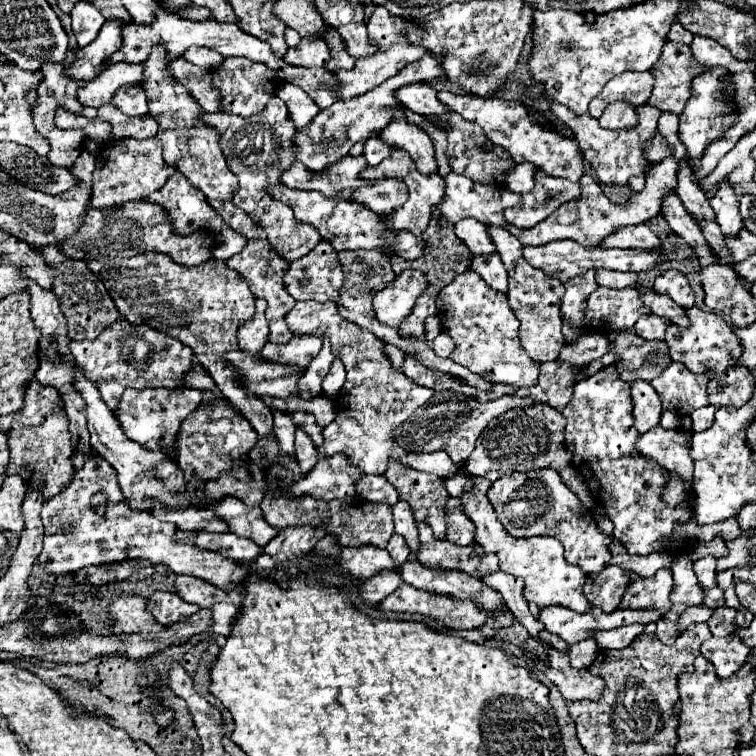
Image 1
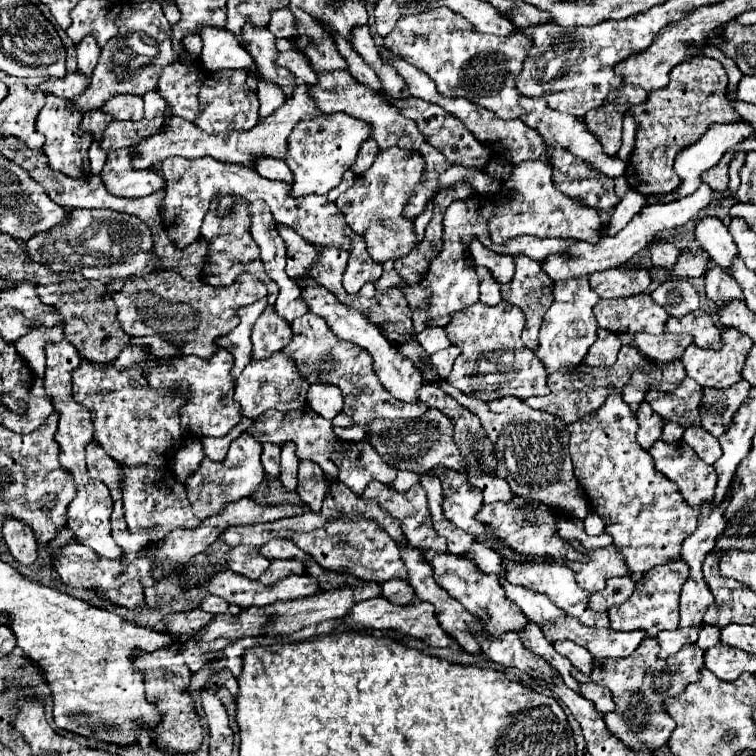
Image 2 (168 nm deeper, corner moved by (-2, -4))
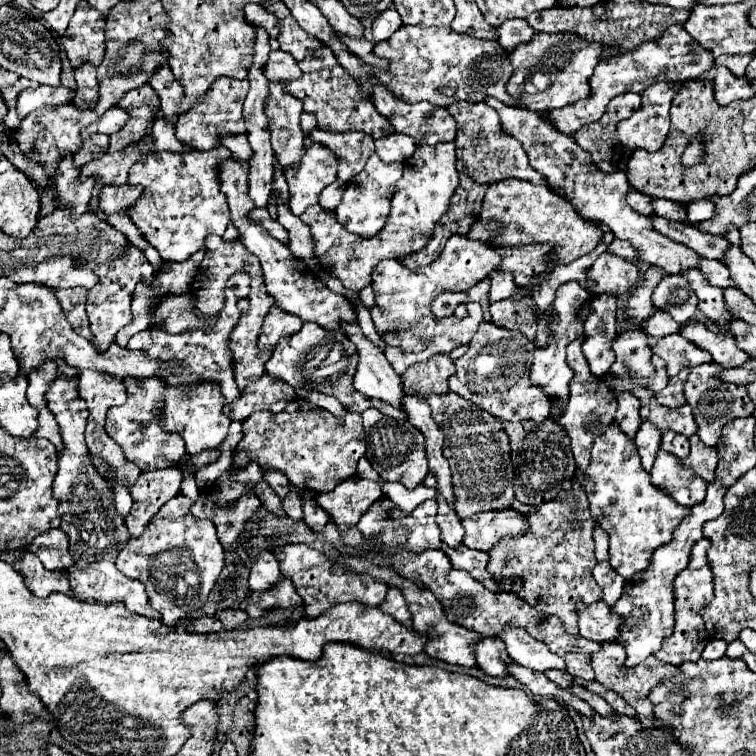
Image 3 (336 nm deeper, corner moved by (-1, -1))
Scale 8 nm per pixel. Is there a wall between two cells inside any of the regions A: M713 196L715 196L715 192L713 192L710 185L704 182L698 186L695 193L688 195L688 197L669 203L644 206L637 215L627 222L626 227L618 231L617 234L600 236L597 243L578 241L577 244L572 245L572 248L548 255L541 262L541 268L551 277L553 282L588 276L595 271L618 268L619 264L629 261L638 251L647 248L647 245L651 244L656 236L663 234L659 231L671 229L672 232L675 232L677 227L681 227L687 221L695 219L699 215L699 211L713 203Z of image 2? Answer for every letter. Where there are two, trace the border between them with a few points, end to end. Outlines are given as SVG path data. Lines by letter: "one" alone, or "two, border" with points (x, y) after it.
A: one

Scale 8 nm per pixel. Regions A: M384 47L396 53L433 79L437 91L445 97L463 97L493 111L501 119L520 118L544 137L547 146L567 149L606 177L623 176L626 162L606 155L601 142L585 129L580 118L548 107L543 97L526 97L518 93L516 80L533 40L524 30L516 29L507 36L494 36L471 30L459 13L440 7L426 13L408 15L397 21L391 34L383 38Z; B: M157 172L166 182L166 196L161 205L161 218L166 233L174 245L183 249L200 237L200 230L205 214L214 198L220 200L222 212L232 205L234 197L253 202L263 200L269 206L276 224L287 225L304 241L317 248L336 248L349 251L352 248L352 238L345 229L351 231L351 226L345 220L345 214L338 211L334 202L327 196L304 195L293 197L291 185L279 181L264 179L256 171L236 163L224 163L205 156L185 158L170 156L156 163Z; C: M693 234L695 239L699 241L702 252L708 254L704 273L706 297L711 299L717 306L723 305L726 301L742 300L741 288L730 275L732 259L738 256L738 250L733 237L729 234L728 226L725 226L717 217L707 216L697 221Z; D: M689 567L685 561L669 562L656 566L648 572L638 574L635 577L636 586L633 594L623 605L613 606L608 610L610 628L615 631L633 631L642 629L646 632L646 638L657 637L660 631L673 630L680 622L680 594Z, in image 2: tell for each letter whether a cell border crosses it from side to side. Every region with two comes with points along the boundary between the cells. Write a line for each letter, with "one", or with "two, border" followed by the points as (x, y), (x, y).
A: one
B: one
C: two, border (708, 258), (711, 257), (730, 273)
D: one

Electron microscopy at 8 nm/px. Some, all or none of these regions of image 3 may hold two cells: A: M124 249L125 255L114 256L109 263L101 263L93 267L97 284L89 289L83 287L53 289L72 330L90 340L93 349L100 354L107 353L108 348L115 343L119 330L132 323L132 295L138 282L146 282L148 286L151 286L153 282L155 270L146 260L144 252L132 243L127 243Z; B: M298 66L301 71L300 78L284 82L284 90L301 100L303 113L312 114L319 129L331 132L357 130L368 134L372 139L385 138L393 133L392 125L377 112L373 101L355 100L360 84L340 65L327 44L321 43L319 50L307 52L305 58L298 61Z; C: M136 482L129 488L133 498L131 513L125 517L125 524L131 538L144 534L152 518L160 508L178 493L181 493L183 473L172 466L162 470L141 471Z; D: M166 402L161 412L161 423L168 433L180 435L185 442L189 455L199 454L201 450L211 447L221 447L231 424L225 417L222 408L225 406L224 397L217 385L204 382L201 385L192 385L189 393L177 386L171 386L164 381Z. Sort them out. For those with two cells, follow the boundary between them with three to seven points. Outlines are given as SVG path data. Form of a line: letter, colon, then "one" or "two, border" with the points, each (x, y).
A: two, border (87, 289), (84, 294), (84, 309), (88, 319), (88, 329), (92, 334), (91, 341)
B: one
C: one
D: one

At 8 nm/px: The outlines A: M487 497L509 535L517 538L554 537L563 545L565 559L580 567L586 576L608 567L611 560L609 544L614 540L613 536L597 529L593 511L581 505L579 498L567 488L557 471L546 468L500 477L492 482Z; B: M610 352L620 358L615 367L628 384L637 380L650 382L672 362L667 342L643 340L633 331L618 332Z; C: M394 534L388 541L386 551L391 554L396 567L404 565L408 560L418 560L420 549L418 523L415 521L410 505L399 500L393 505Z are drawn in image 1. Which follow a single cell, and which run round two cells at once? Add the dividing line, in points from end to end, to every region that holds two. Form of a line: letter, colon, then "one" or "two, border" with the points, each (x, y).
A: one
B: one
C: two, border (394, 534), (399, 535), (406, 543), (410, 559)

